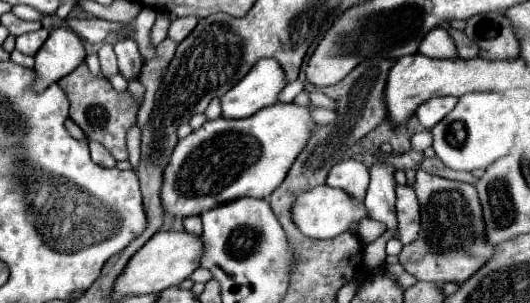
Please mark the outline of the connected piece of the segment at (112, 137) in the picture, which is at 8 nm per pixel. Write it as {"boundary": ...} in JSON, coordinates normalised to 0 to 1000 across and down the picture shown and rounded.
{"boundary":[[[153,208],[142,234],[111,261],[108,274],[123,300],[134,340],[130,386],[168,446],[168,459],[179,459],[191,479],[198,479],[221,531],[236,531],[243,518],[236,452],[240,452],[240,432],[258,399],[258,366],[262,366],[258,327],[243,300],[213,294],[213,281],[198,254],[179,254],[160,208]]]}

